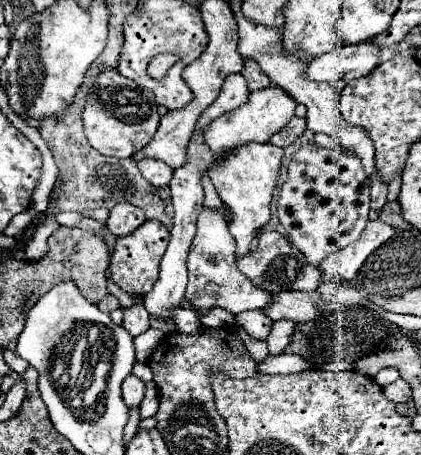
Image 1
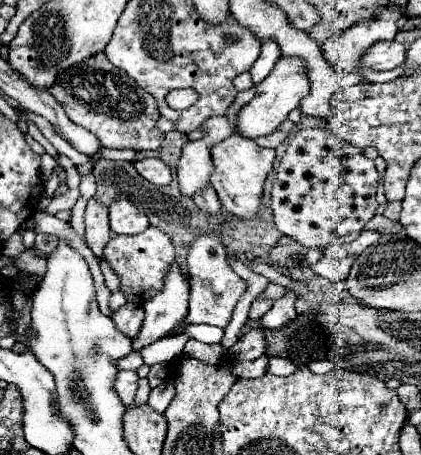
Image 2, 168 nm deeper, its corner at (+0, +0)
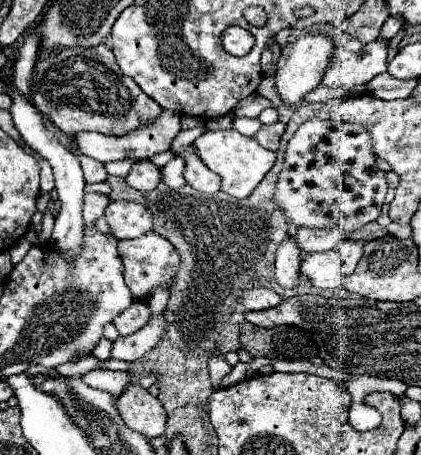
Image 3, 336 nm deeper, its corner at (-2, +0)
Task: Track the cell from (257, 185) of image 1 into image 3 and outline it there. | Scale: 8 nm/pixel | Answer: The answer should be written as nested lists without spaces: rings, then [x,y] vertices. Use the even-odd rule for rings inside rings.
[[[235,129],[227,131],[205,131],[195,139],[195,149],[201,161],[217,175],[221,175],[221,189],[235,199],[245,199],[253,193],[253,189],[263,181],[269,169],[275,165],[275,153],[261,147],[253,137],[245,137]]]

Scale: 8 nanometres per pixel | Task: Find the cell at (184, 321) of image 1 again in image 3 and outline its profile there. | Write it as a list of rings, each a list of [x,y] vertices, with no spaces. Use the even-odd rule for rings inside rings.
[[[211,359],[209,363],[209,375],[211,375],[211,385],[219,387],[221,379],[231,371],[231,365],[225,359]]]

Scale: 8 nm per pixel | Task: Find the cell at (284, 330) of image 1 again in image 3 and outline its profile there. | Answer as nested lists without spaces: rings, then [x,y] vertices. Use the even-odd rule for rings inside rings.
[[[289,235],[283,239],[283,243],[277,249],[277,259],[275,259],[275,279],[281,287],[285,289],[295,289],[297,287],[297,277],[299,277],[299,263],[301,263],[301,251]]]

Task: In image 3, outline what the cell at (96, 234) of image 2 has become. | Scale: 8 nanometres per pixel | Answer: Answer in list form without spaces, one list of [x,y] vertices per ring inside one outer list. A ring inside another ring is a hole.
[[[85,193],[85,197],[83,197],[83,219],[85,219],[85,223],[95,223],[99,217],[103,217],[107,205],[109,205],[107,195]]]

